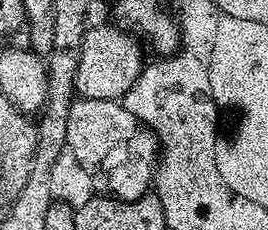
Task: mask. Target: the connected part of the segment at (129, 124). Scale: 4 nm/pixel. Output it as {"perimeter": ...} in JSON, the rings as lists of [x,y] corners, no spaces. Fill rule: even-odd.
{"perimeter":[[[76,98],[67,109],[66,150],[71,151],[89,173],[98,194],[121,201],[137,201],[152,190],[161,148],[154,133],[144,129],[122,102]]]}

